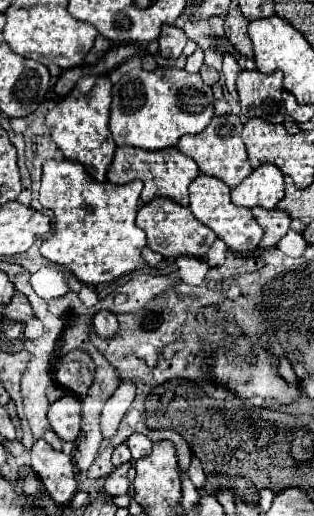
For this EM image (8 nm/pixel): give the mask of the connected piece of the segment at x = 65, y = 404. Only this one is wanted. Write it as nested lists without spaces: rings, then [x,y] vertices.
[[[64,395],[52,403],[48,411],[48,421],[60,439],[74,441],[80,433],[80,415],[82,415],[80,399],[74,395]]]

